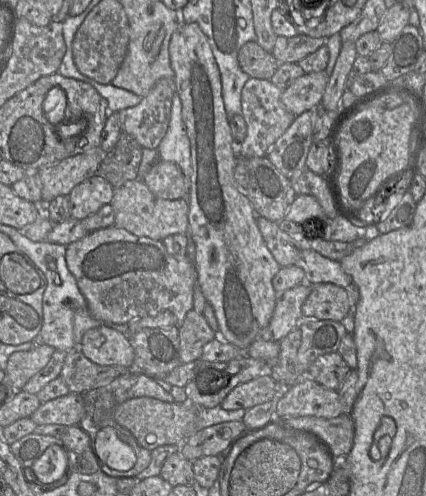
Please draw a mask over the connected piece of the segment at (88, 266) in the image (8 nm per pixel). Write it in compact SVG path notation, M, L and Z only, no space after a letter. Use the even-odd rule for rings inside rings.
M113 225L90 232L82 239L67 245L65 259L87 302L90 315L104 324L127 324L133 319L156 316L169 310L175 315L176 326L179 327L187 312L193 308L196 268L187 256L170 255L161 240L137 236Z

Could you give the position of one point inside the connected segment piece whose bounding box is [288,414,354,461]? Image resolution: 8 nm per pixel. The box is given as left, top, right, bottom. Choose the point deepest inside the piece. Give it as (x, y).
(338, 433)

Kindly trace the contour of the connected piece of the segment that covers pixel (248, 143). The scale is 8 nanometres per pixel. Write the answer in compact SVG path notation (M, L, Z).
M249 78L241 94L242 116L246 123L246 137L237 144L239 157L265 157L275 141L288 129L297 116L289 112L281 101L282 90L270 80Z

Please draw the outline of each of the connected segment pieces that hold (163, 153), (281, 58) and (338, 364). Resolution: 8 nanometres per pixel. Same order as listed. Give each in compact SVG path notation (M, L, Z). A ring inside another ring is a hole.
M177 93L172 99L167 132L158 148L158 159L178 165L187 180L192 174L190 141L182 121L182 104Z
M300 33L293 37L277 36L272 54L279 64L298 63L320 47L326 46L327 39Z
M336 351L317 357L310 365L307 376L328 389L338 391L350 368Z

